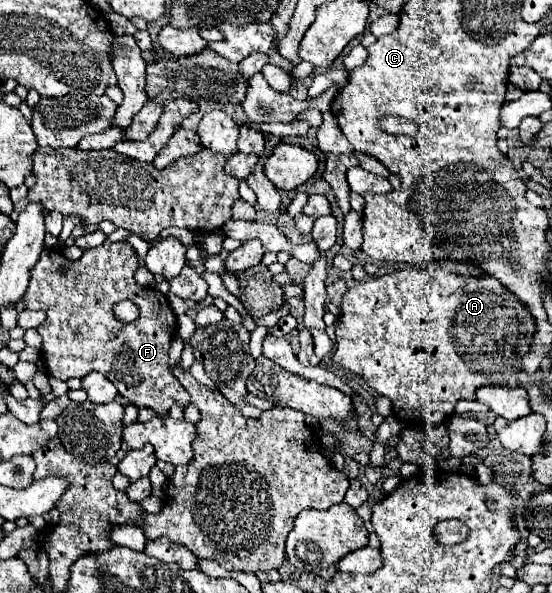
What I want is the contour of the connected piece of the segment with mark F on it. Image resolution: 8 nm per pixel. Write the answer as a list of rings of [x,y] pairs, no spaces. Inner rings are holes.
[[[104,241],[100,247],[94,247],[90,251],[84,251],[84,255],[78,261],[68,261],[62,253],[44,249],[42,257],[32,269],[32,279],[30,287],[24,293],[26,309],[40,309],[46,313],[46,321],[38,327],[38,333],[42,335],[44,347],[42,347],[42,357],[46,361],[48,373],[60,381],[68,381],[70,377],[82,379],[90,371],[98,371],[106,375],[116,387],[118,393],[132,405],[136,407],[148,407],[154,409],[156,415],[168,415],[168,409],[178,403],[182,407],[190,405],[186,389],[172,377],[170,365],[168,365],[168,349],[170,341],[176,335],[178,323],[176,315],[172,313],[166,295],[154,289],[140,287],[134,281],[134,271],[138,269],[138,259],[136,251],[126,243],[110,243]],[[130,299],[136,303],[140,309],[140,315],[134,323],[122,323],[114,317],[112,307],[122,301]]]

